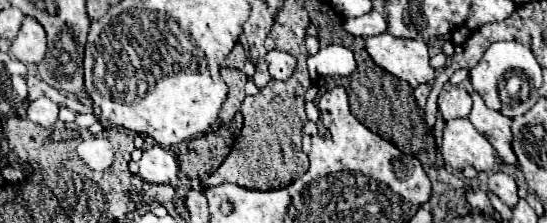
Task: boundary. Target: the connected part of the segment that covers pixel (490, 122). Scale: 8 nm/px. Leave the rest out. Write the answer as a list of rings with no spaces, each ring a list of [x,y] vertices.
[[[473,93],[471,97],[473,97],[473,111],[469,115],[469,121],[475,125],[475,129],[481,135],[489,139],[489,143],[495,147],[503,163],[517,165],[517,155],[513,153],[513,147],[511,147],[511,141],[513,141],[511,119],[507,119],[505,115],[499,115],[499,111],[491,111],[477,93]]]

